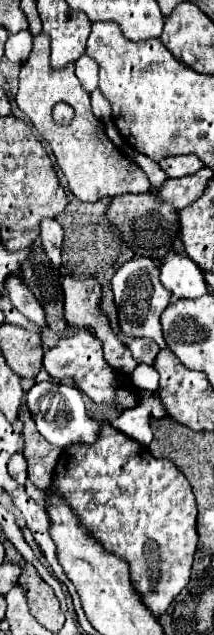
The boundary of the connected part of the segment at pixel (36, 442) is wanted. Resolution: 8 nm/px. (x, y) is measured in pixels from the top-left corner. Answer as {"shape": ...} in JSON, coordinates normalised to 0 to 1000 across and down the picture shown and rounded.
{"shape":[[[117,636],[89,643],[89,661],[107,665],[107,690],[117,690],[107,715],[136,731],[136,756],[182,772],[210,772],[248,753],[248,740],[285,712],[248,699],[220,699],[201,687],[182,687],[164,665],[136,652],[136,643]]]}

